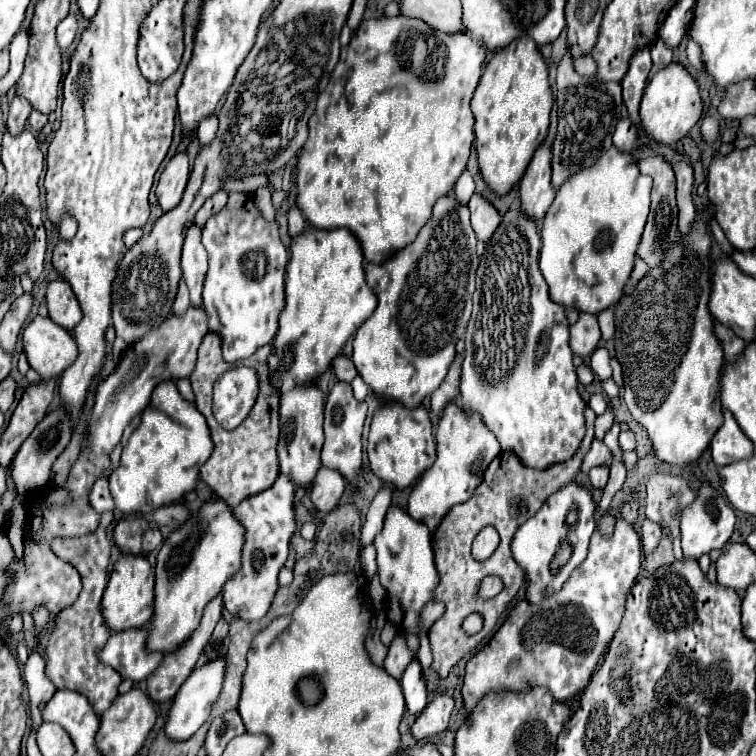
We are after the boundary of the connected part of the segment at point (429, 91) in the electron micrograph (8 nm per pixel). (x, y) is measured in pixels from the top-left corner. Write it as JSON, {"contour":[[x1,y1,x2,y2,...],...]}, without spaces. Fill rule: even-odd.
{"contour":[[394,16,394,18,376,18,376,20,364,20,356,28,346,52,342,54,338,66,332,72,332,80,326,88,326,96,320,98,318,108,316,108,316,118,310,118,310,136,300,152,298,158,298,174,296,174,296,192,298,192,298,208,302,210,304,218,308,224,314,228,348,228,362,244,364,258,368,262,382,262,382,258,390,258,394,250,402,250,402,246,408,246,414,242,418,236,418,230,426,224,426,218,430,218,430,210,434,202,442,196,448,194,454,188,454,182,458,176,464,172,468,156,470,156,470,146,474,140,474,120,472,120,472,110,470,110,470,100,472,94,478,86,478,80,482,76,482,64,484,64,484,54,486,50,472,40,468,34,444,34,434,28,430,28,426,22,416,20,416,18,404,18,404,16]]}

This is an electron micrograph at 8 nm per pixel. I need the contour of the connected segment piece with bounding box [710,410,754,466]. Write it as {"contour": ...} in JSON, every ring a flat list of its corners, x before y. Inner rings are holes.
{"contour":[[724,410,724,424,714,434,710,442,710,450,712,450,712,458,716,466,728,466,732,462,746,460,754,454,754,446,742,434,740,426,734,422,728,410]]}

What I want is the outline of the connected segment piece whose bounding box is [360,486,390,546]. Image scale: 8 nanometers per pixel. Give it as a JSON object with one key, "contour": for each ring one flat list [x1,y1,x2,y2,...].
{"contour":[[382,486,378,490,378,494,374,496,374,500,370,504,370,510,366,514,366,522,362,526,360,546,366,546,366,544,370,544,374,540,374,536,382,528,382,522,384,522,384,516,386,516,388,506,390,506,390,488,388,486]]}

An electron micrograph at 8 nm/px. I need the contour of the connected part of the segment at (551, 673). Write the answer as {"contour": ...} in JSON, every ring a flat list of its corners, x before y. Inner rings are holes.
{"contour":[[618,520,610,540,592,534,586,560,574,570,562,590,544,596,540,604,520,600,488,646,468,660,462,684,466,710,470,712,490,690,526,690,530,684,536,684,548,688,562,702,582,692,598,668,614,630,618,630,626,594,640,572,640,562,642,544,630,522]]}

